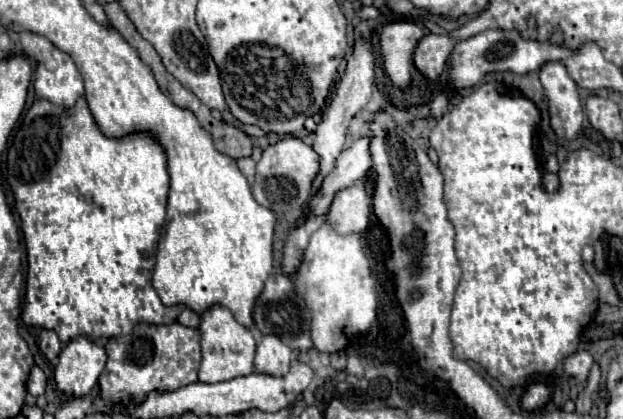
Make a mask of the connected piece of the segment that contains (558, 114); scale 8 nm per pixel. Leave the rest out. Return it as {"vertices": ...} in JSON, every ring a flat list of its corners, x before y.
{"vertices":[[546,63,540,69,540,83,544,87,544,95,548,97,548,115,550,115,550,127,554,133,558,133,564,139,576,139,578,133,582,131,582,121,584,121,584,111,578,95,576,83,568,77,566,67,562,63]]}

